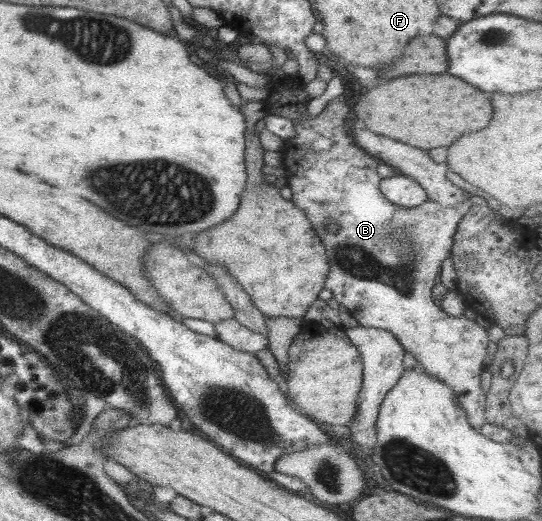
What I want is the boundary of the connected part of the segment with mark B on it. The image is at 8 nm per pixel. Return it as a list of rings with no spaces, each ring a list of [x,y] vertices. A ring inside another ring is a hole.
[[[294,79],[292,82],[284,80],[280,84],[279,98],[275,102],[265,103],[265,112],[288,118],[292,122],[294,136],[282,144],[280,164],[286,175],[282,183],[290,188],[292,204],[304,212],[326,252],[328,274],[324,278],[323,290],[330,291],[331,298],[344,306],[358,325],[391,332],[403,350],[414,356],[417,366],[453,390],[458,404],[467,414],[468,424],[480,433],[481,426],[486,422],[485,392],[480,389],[482,369],[487,362],[486,330],[466,317],[448,316],[440,307],[436,307],[431,298],[432,288],[438,283],[440,265],[450,253],[454,232],[462,217],[456,212],[456,208],[442,206],[431,200],[412,208],[388,202],[379,189],[381,178],[376,173],[376,166],[380,161],[356,146],[349,131],[353,114],[344,101],[344,95],[330,99],[324,109],[314,117],[306,116],[309,99],[304,85],[294,82]],[[329,220],[336,222],[338,226],[333,235],[326,230]]]

